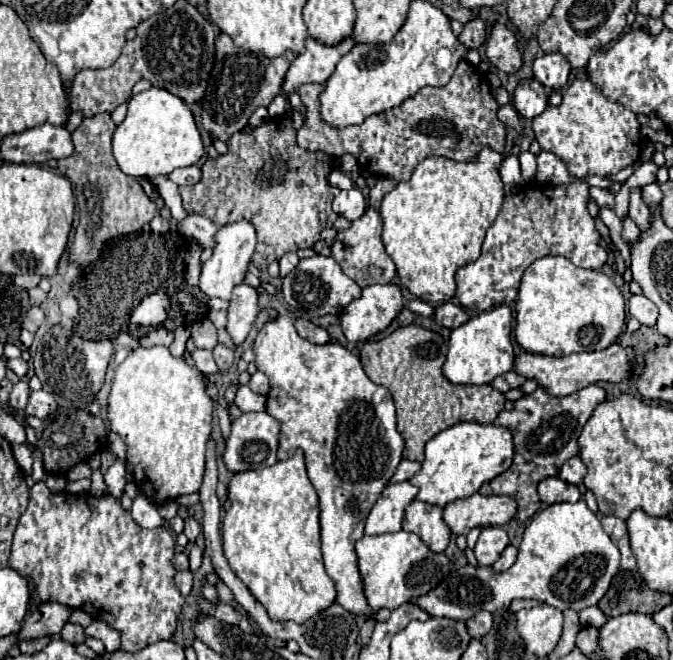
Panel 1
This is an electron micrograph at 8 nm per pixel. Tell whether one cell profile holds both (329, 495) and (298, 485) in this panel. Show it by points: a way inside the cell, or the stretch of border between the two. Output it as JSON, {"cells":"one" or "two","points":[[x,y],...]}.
{"cells":"two","points":[[279,461],[291,458],[297,449],[303,450],[310,482],[312,482],[318,493],[321,551],[326,572],[330,575]]}

